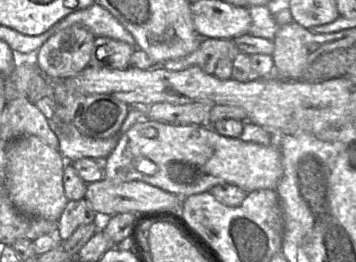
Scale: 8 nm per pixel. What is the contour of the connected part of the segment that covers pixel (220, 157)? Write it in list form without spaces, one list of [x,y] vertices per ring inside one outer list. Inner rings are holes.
[[[156,121],[136,123],[121,137],[104,161],[104,179],[111,183],[141,181],[182,197],[208,192],[220,184],[233,184],[247,193],[260,189],[275,190],[282,175],[282,157],[279,147],[225,137],[218,134],[211,125],[176,126]]]

